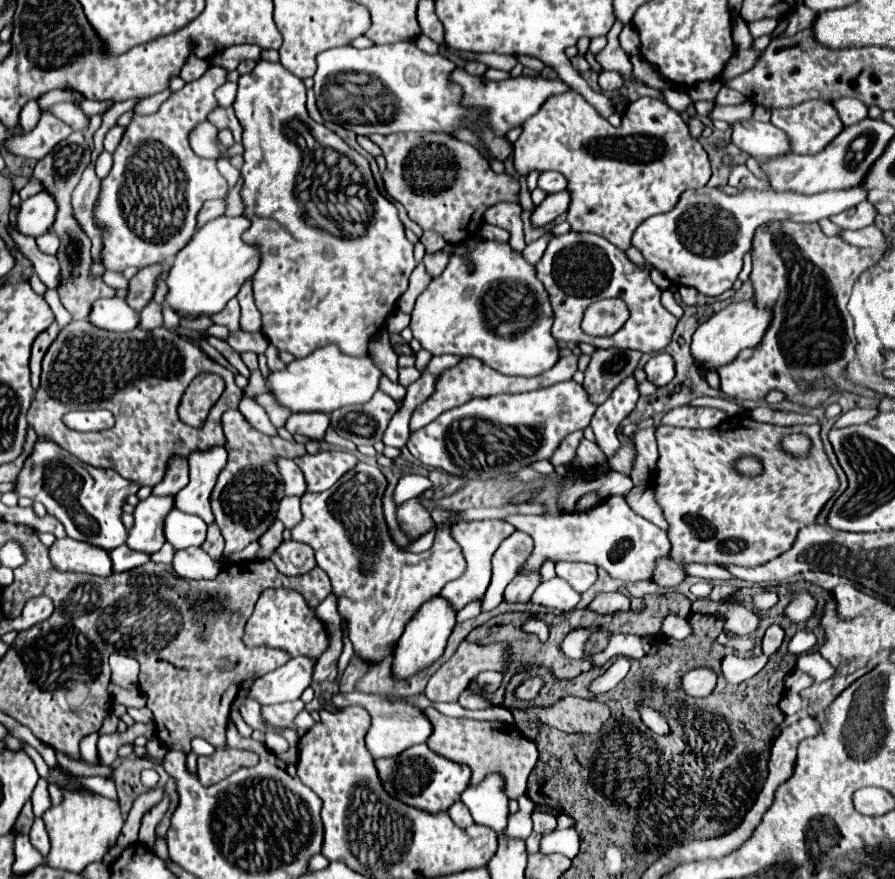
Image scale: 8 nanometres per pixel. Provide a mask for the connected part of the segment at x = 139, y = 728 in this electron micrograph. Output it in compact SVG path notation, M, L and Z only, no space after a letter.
M132 724L126 732L114 732L108 736L100 736L98 740L98 754L104 766L112 766L118 758L118 748L124 744L132 744L138 736L152 738L154 736L154 724Z

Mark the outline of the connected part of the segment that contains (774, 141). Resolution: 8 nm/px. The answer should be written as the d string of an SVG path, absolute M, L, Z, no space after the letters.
M756 120L736 122L732 142L754 158L776 158L790 152L790 140L782 130Z

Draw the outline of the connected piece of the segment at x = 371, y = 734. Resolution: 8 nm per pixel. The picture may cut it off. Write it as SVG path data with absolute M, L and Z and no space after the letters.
M348 692L348 694L336 694L332 698L332 702L336 706L362 706L370 712L372 724L370 730L366 734L366 746L372 752L374 758L386 758L386 756L396 756L400 752L404 752L406 748L414 746L414 744L422 744L430 738L432 728L430 728L430 720L426 720L426 716L422 716L422 710L412 706L410 702L406 702L400 696L380 696L380 694L368 694L368 692Z

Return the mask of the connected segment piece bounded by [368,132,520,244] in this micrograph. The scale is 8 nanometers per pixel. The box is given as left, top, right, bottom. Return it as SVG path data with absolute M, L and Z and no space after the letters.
M400 132L390 136L370 134L368 138L374 144L378 144L384 152L384 158L388 164L382 176L386 192L406 208L410 220L414 220L422 230L438 232L440 236L444 236L448 244L464 244L466 240L470 240L482 224L482 214L492 204L518 202L518 190L520 190L518 178L508 176L506 172L494 174L490 164L480 156L480 152L476 152L474 146L454 140L452 136L438 136L430 132L406 132L406 134Z

